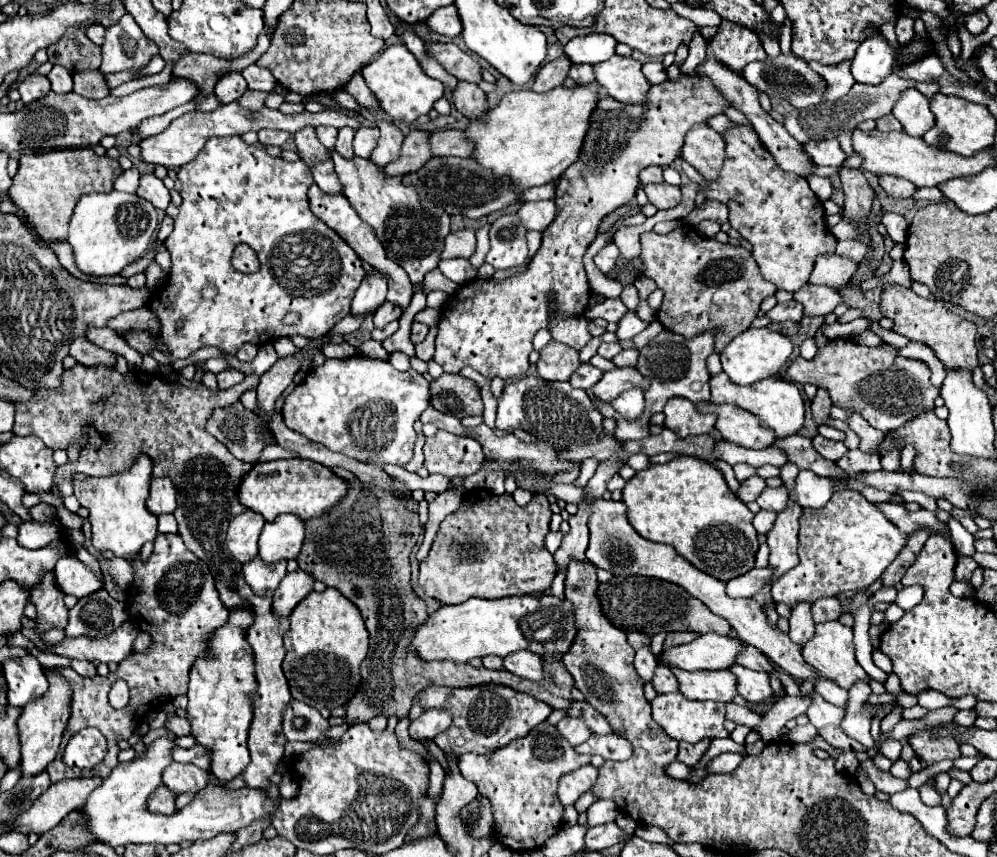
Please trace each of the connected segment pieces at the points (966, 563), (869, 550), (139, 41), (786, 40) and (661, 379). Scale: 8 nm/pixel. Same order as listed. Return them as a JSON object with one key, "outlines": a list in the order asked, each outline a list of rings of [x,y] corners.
{"outlines":[[[[958,556],[956,568],[954,568],[954,578],[956,578],[956,580],[960,580],[960,582],[966,582],[966,584],[970,586],[972,596],[976,596],[976,590],[972,588],[970,578],[972,578],[972,572],[974,572],[978,566],[980,566],[980,564],[978,564],[972,556]]],[[[834,492],[824,508],[804,508],[798,534],[800,562],[772,582],[772,598],[774,602],[790,606],[800,600],[816,602],[824,596],[868,588],[900,554],[906,540],[908,534],[898,530],[878,506],[868,502],[860,492]]],[[[130,14],[120,18],[120,24],[114,24],[106,30],[102,44],[102,66],[100,72],[122,72],[144,68],[158,54],[158,46],[152,44],[136,20]]],[[[786,17],[783,22],[783,27],[780,30],[780,50],[784,54],[789,54],[791,48],[791,40],[792,40],[792,28],[791,28],[791,22]]],[[[662,330],[652,342],[648,342],[648,346],[644,346],[640,350],[640,358],[638,358],[636,366],[640,368],[640,372],[644,376],[650,378],[650,388],[644,392],[646,406],[644,406],[644,412],[636,420],[626,420],[624,416],[618,416],[618,412],[614,412],[612,408],[608,408],[608,406],[604,408],[604,416],[610,416],[616,420],[616,430],[614,430],[616,440],[626,442],[626,440],[646,438],[648,426],[650,426],[650,416],[656,412],[662,412],[668,398],[682,396],[694,404],[708,402],[708,398],[710,398],[710,388],[708,388],[710,374],[706,370],[706,358],[714,352],[712,342],[714,342],[712,332],[694,336],[692,340],[684,340],[684,336],[680,336],[680,334],[672,334],[672,332]]]]}

